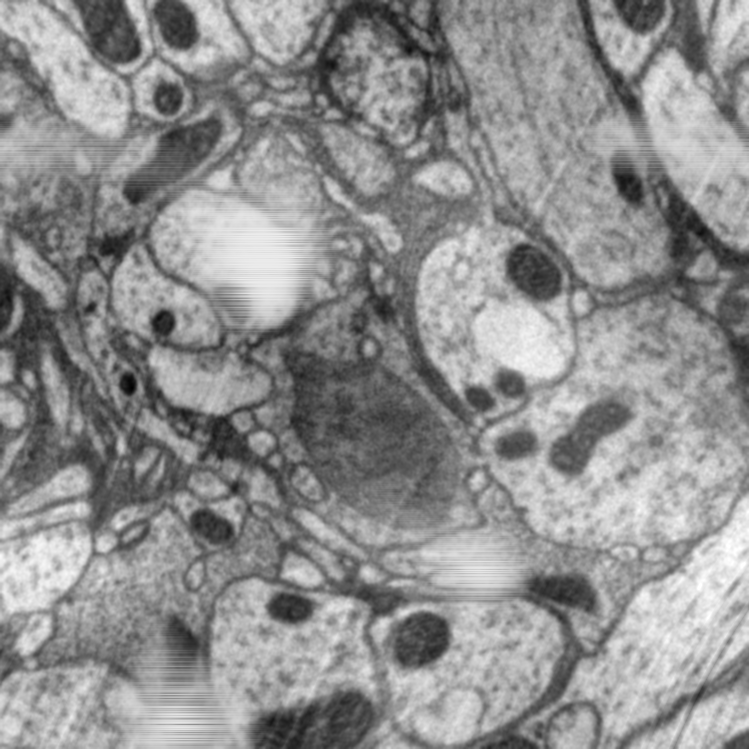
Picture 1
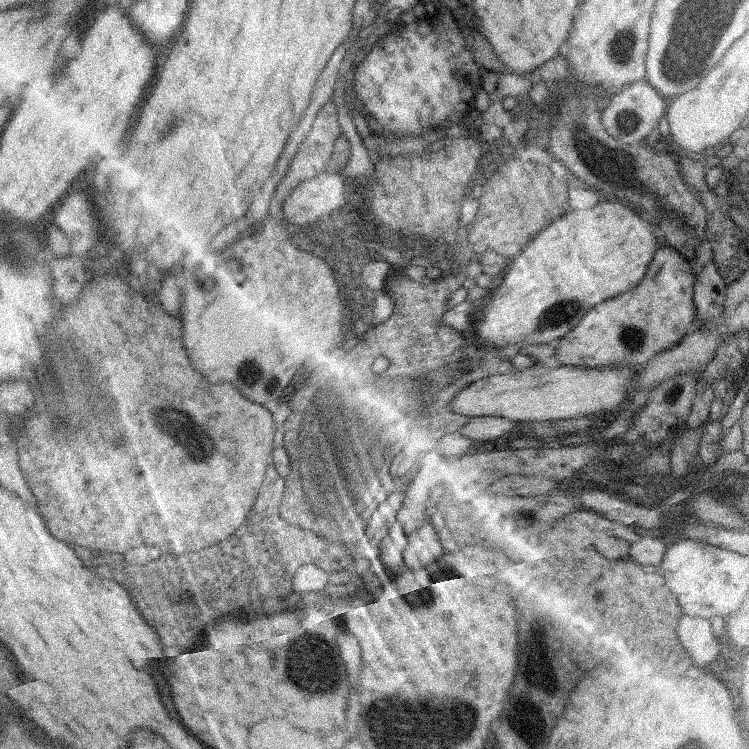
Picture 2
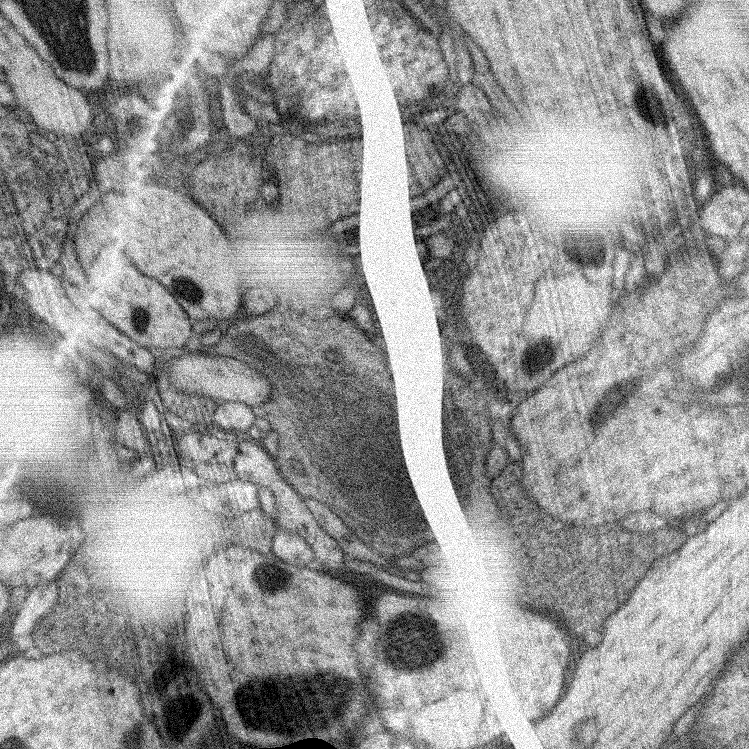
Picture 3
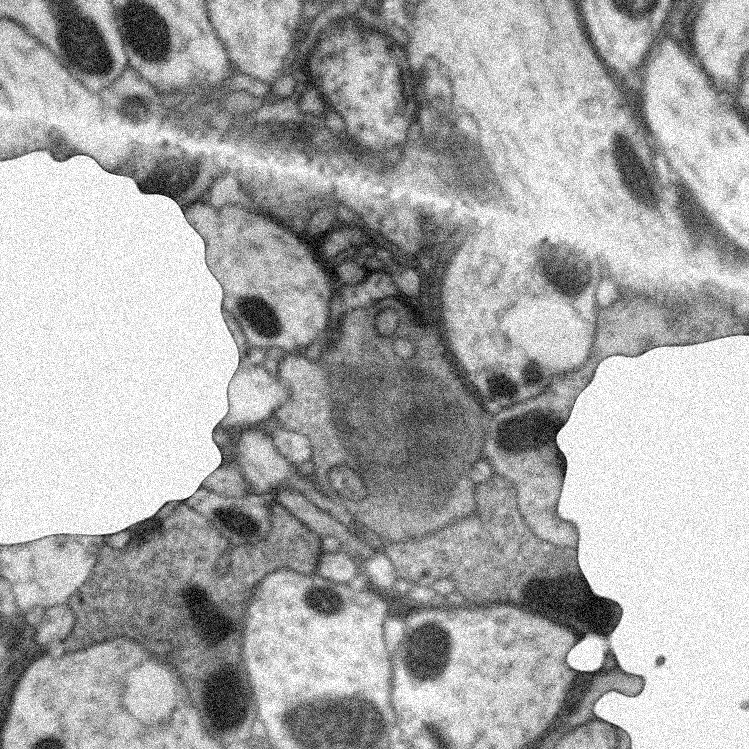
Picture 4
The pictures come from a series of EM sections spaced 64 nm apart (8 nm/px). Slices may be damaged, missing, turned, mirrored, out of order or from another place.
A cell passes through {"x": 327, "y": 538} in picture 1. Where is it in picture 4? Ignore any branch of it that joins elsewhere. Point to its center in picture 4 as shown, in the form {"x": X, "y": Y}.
{"x": 262, "y": 466}

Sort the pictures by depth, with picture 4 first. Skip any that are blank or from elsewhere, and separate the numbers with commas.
4, 1, 2, 3

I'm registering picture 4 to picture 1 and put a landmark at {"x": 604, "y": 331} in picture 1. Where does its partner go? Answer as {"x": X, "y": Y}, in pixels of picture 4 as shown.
{"x": 622, "y": 325}

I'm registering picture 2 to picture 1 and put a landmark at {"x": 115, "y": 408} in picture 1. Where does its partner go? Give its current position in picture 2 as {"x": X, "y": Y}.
{"x": 689, "y": 422}

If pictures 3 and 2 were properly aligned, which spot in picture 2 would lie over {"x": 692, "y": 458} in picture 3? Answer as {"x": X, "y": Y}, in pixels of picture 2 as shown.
{"x": 114, "y": 502}

